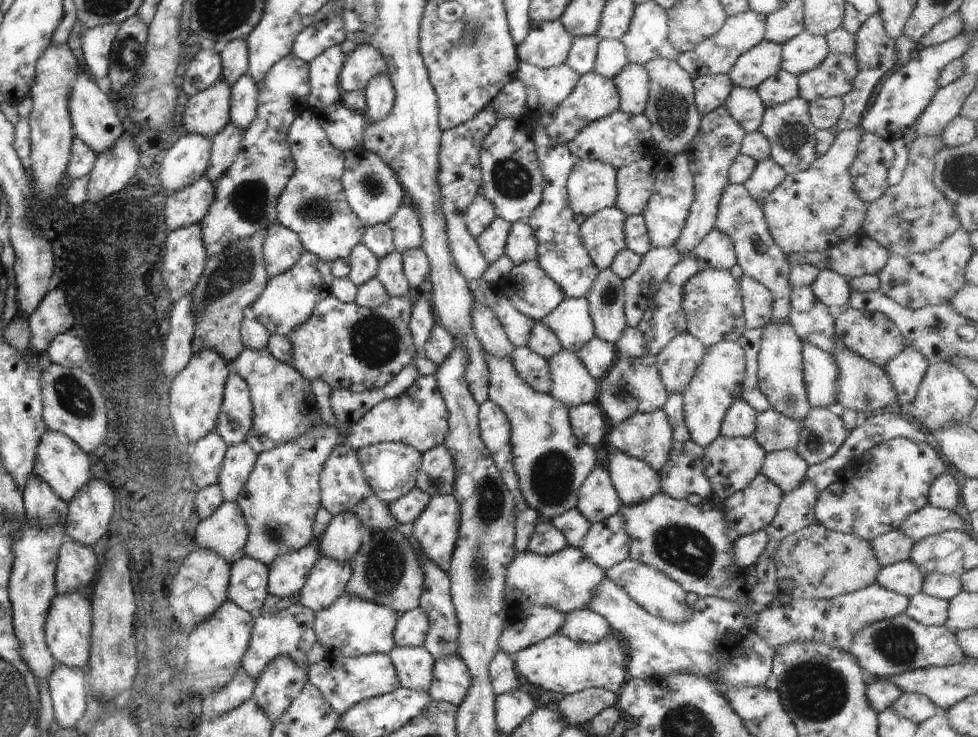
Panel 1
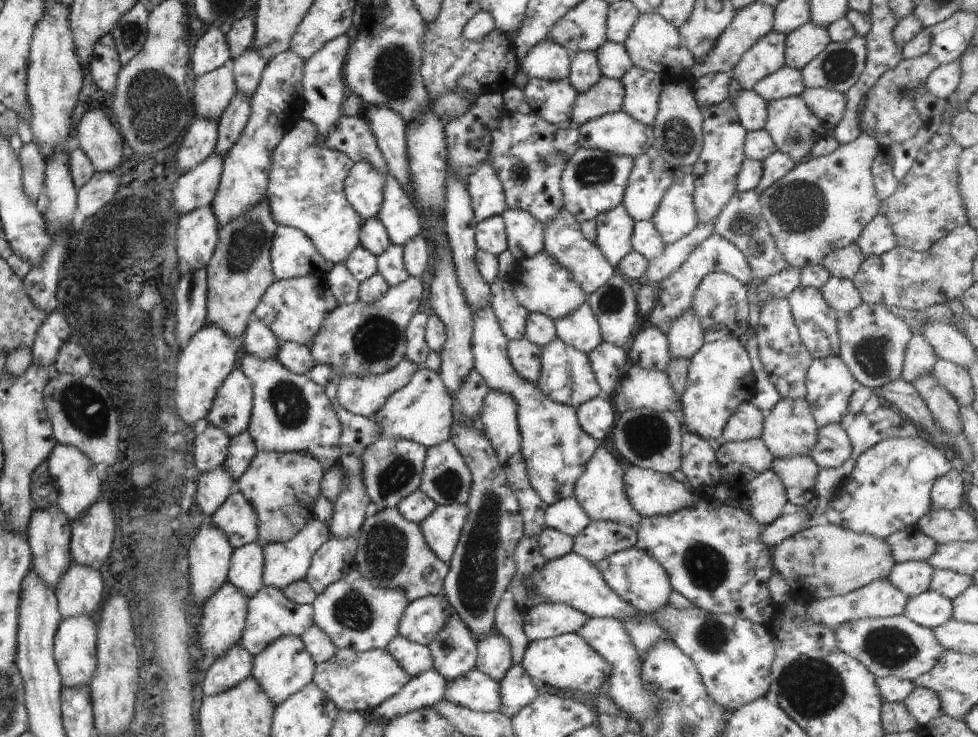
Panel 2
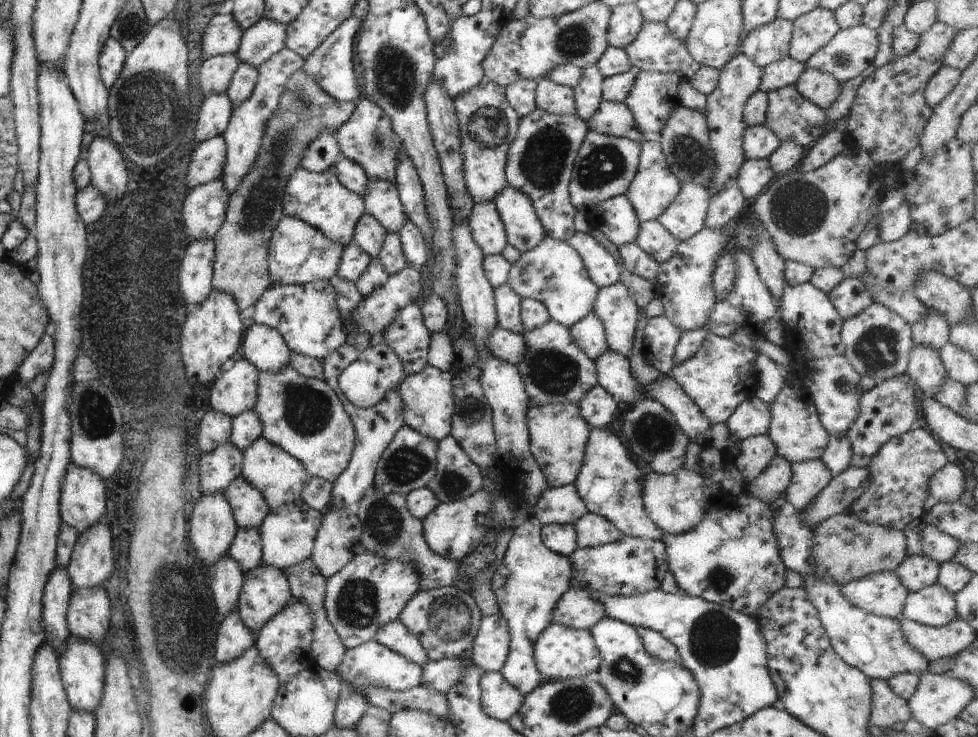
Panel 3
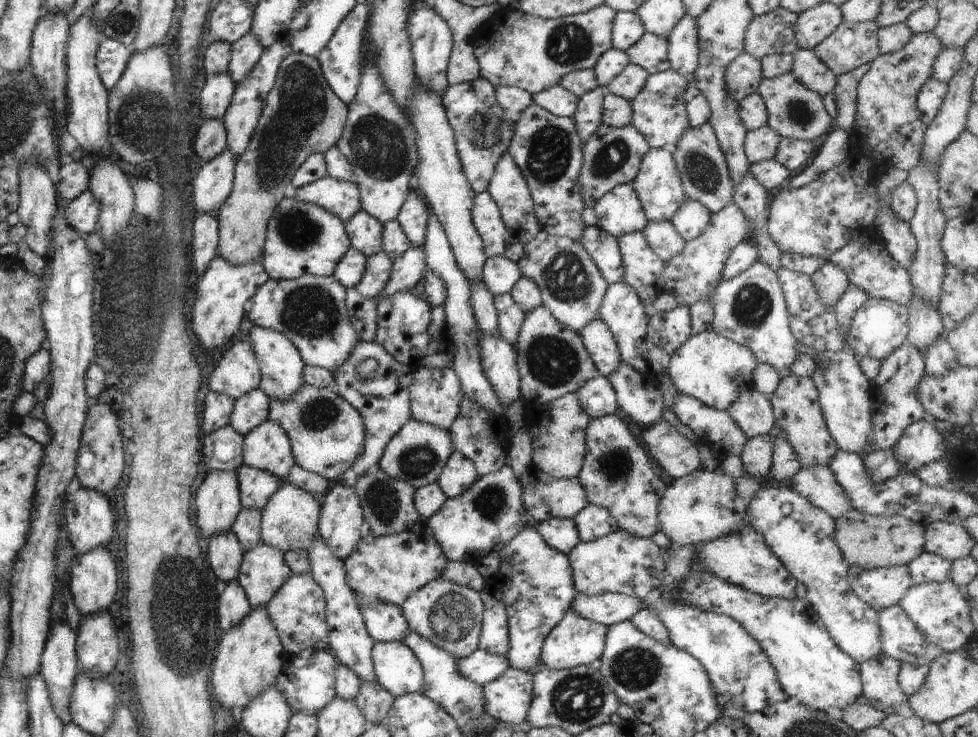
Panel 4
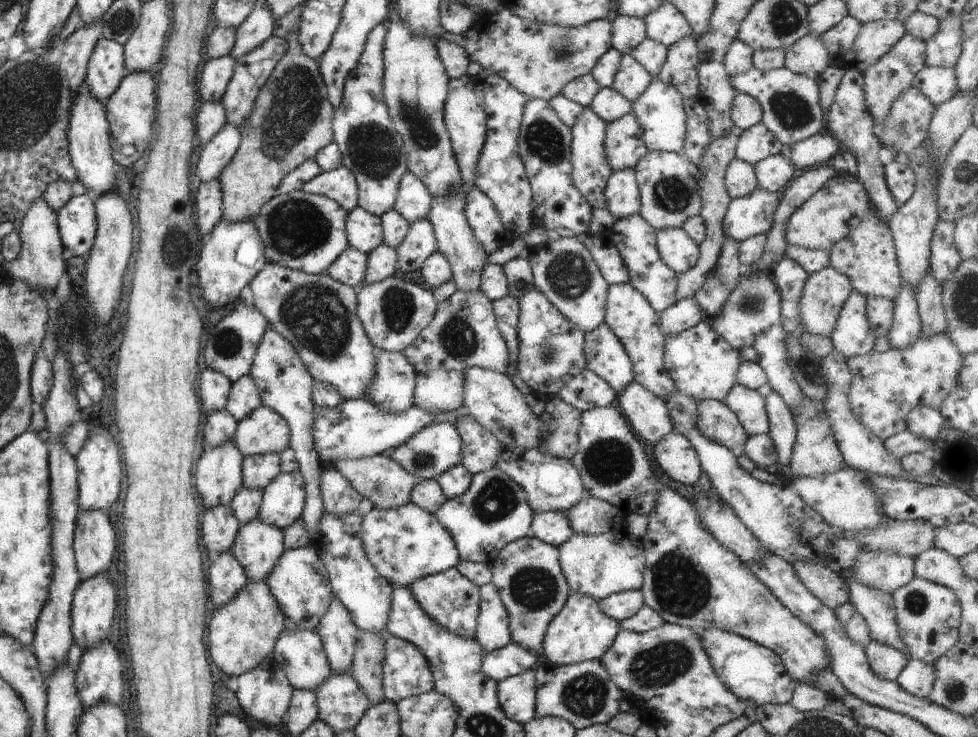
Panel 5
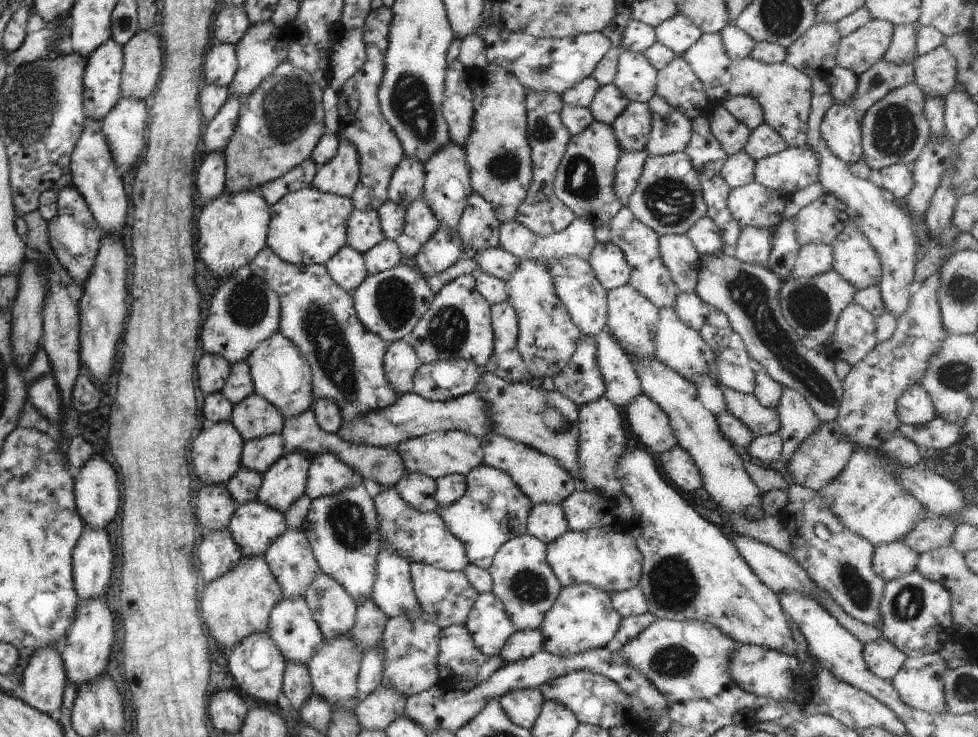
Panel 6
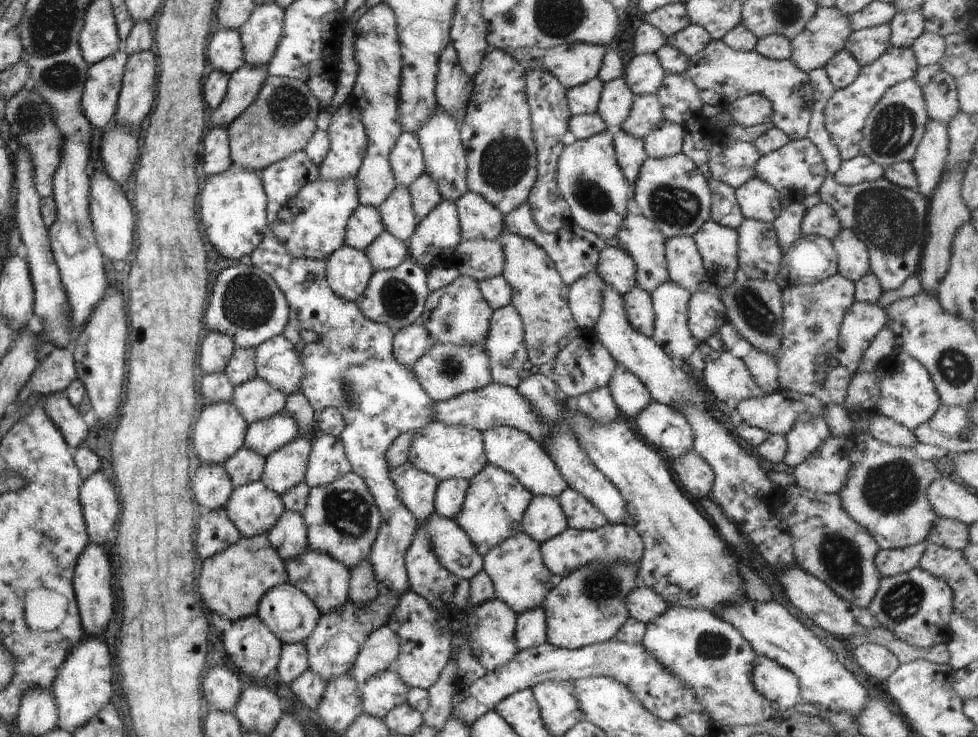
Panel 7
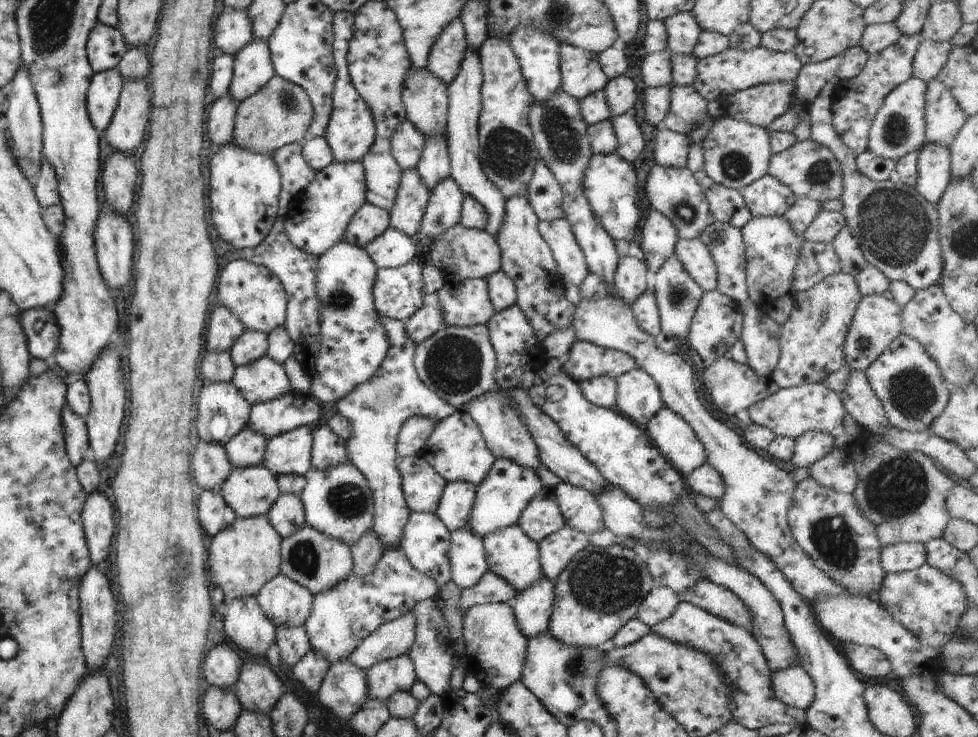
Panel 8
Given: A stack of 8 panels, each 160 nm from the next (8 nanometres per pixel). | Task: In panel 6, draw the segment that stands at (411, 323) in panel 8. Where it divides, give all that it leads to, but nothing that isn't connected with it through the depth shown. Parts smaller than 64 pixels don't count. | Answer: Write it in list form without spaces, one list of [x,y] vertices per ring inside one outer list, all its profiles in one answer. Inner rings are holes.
[[[401,339],[387,344],[382,358],[384,377],[398,395],[412,389],[412,378],[421,364],[414,350]]]

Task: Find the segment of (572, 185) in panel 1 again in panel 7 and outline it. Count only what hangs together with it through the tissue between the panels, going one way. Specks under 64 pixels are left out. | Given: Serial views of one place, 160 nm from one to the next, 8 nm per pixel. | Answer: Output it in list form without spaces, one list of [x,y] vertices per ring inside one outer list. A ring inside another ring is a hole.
[[[635,95],[629,116],[618,128],[625,134],[642,140],[662,119],[661,104],[657,96]]]

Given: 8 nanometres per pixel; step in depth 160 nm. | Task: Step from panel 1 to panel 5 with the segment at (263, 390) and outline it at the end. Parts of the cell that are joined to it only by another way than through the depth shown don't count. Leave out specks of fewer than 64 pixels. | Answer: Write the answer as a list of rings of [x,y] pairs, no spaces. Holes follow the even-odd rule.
[[[366,398],[342,400],[335,408],[315,406],[313,410],[315,412],[313,412],[311,440],[321,467],[332,466],[331,460],[337,460],[337,458],[355,459],[382,454],[387,448],[395,448],[405,442],[411,434],[415,434],[423,426],[437,424],[437,422],[452,425],[457,420],[457,416],[468,414],[463,406],[455,410],[445,410],[445,412],[427,412],[423,408],[417,408],[415,404],[411,404],[399,414],[391,414],[391,412],[383,412],[379,406],[371,404]]]

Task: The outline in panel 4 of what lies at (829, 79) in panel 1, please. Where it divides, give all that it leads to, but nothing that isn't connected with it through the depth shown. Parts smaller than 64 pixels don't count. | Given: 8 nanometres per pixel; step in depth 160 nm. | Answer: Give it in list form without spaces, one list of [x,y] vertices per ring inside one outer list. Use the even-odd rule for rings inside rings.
[[[841,21],[825,40],[812,48],[812,51],[838,77],[881,55],[876,39],[877,29],[873,21]]]

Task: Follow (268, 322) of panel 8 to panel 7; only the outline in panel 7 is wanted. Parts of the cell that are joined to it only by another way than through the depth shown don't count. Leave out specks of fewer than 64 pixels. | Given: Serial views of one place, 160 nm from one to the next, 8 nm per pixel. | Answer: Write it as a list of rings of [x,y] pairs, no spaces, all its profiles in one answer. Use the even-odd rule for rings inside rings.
[[[251,265],[221,270],[211,286],[211,296],[203,312],[205,328],[231,336],[236,348],[256,348],[265,340],[282,335],[288,318],[285,298],[275,282]]]

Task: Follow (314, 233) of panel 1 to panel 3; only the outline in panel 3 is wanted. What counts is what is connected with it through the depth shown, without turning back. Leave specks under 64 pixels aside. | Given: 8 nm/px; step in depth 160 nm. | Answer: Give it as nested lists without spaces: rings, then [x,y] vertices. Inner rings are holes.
[[[333,166],[320,173],[295,167],[284,184],[281,206],[283,215],[302,220],[327,240],[342,247],[352,242],[355,223],[364,213],[363,199],[343,188],[335,176]]]

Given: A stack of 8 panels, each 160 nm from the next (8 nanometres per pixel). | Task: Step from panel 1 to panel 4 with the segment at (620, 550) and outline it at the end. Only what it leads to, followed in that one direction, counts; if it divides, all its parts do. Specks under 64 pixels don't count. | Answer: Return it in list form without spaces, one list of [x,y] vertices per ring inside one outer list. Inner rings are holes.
[[[587,503],[572,521],[580,541],[597,540],[619,530],[607,510],[591,503]]]

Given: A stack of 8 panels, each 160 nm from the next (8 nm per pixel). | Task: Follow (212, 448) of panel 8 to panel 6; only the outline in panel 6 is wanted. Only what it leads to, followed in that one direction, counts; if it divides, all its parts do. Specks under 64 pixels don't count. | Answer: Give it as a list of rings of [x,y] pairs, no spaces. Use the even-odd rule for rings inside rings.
[[[225,485],[197,487],[195,518],[203,532],[224,529],[234,515],[235,502]]]

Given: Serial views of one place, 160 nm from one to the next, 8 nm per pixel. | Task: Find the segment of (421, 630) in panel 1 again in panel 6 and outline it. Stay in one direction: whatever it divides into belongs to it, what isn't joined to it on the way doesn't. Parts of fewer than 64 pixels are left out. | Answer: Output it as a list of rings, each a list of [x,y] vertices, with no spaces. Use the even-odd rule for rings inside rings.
[[[411,563],[409,576],[418,605],[440,629],[466,623],[478,592],[472,588],[461,571],[442,571],[423,563]]]

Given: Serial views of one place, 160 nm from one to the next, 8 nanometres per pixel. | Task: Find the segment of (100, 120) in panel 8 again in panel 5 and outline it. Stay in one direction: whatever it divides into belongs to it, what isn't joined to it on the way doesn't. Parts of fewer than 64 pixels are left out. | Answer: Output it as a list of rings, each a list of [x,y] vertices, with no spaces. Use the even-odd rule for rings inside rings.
[[[98,39],[85,72],[86,93],[105,104],[126,75],[122,47],[111,40]]]

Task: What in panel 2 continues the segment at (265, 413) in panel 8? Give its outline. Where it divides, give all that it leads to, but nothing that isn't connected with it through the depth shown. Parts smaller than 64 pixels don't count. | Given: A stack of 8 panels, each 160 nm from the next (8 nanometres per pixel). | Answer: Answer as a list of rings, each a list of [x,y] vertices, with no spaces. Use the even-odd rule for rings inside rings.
[[[231,492],[210,518],[211,524],[227,536],[233,549],[257,540],[257,514],[239,492]]]

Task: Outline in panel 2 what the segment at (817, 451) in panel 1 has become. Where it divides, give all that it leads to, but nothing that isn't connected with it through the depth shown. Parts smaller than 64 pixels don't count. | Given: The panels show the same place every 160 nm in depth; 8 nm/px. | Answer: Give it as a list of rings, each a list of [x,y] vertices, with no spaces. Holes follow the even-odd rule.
[[[827,424],[818,428],[813,448],[807,457],[815,462],[819,469],[837,468],[849,458],[851,446],[840,424]]]

